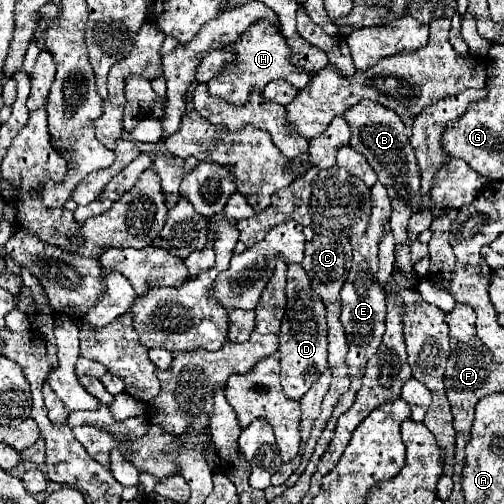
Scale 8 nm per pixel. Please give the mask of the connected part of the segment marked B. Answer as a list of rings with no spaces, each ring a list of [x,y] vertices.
[[[361,100],[359,104],[347,108],[343,118],[351,126],[349,144],[367,158],[367,162],[373,166],[379,182],[387,188],[387,194],[391,200],[391,210],[393,210],[393,214],[389,218],[389,226],[395,236],[395,242],[411,246],[413,262],[429,256],[427,244],[421,244],[419,240],[413,240],[413,242],[407,240],[407,222],[413,212],[419,212],[421,192],[419,192],[419,166],[415,160],[415,152],[409,142],[405,124],[393,110],[387,110],[379,102],[371,102],[371,100]]]

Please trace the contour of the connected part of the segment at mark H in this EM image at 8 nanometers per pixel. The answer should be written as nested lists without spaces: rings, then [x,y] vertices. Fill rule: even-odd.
[[[259,20],[259,22],[251,24],[251,28],[247,28],[247,32],[243,32],[235,44],[231,44],[227,48],[233,50],[235,60],[233,60],[233,64],[227,64],[219,76],[215,76],[213,80],[207,82],[209,92],[213,96],[219,96],[231,104],[245,104],[253,90],[261,92],[271,80],[277,80],[277,78],[291,82],[297,90],[307,86],[309,74],[295,68],[289,62],[291,48],[287,46],[285,38],[279,34],[277,24],[269,24],[267,20]]]

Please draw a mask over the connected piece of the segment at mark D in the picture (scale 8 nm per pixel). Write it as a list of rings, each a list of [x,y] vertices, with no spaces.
[[[291,264],[287,270],[287,310],[279,332],[281,354],[281,386],[285,394],[299,400],[327,368],[327,322],[325,306],[319,294],[311,288],[301,264]]]

